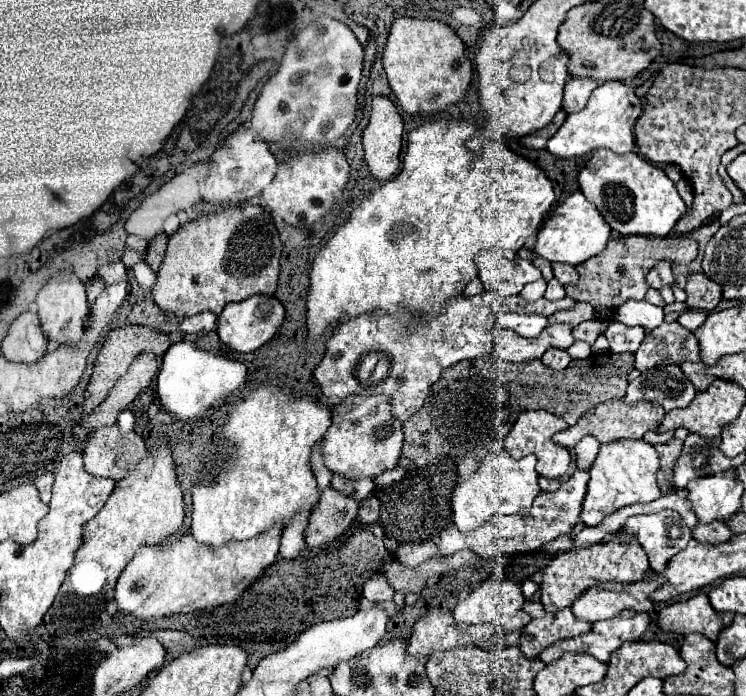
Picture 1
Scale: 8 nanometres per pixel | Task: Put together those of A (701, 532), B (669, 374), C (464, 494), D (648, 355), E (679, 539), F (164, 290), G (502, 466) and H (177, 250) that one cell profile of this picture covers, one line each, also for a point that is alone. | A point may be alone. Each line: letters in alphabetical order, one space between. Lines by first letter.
A
B
C G
D
E
F H

